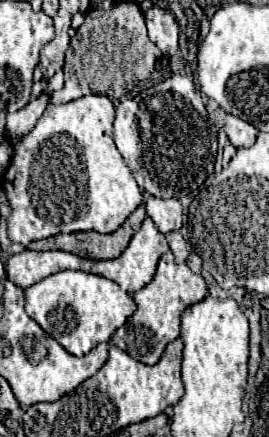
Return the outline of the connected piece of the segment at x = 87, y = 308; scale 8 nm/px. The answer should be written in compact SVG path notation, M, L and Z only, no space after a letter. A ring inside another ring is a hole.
M81 270L51 274L25 290L25 312L73 356L83 356L99 342L109 342L135 308L133 298L113 280Z

